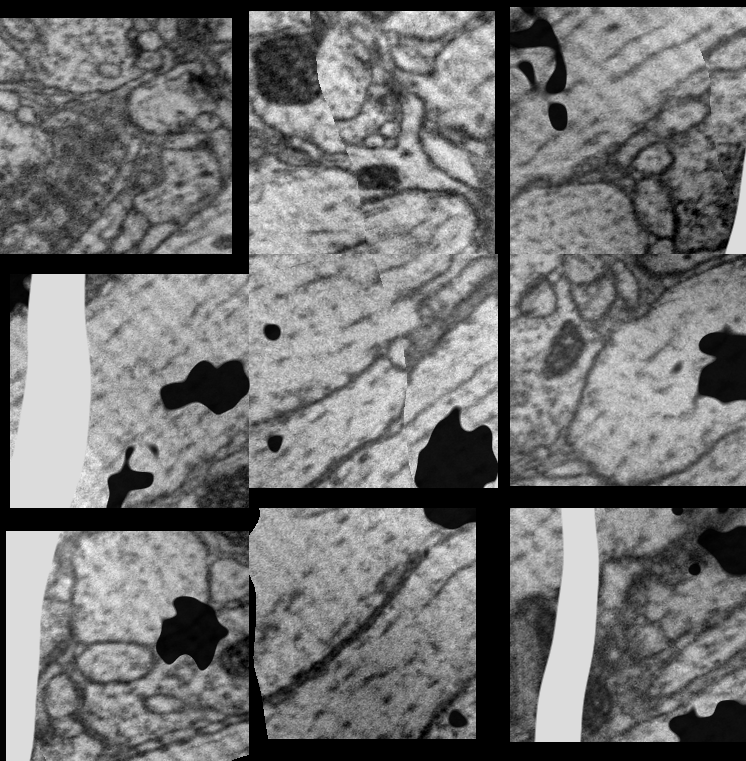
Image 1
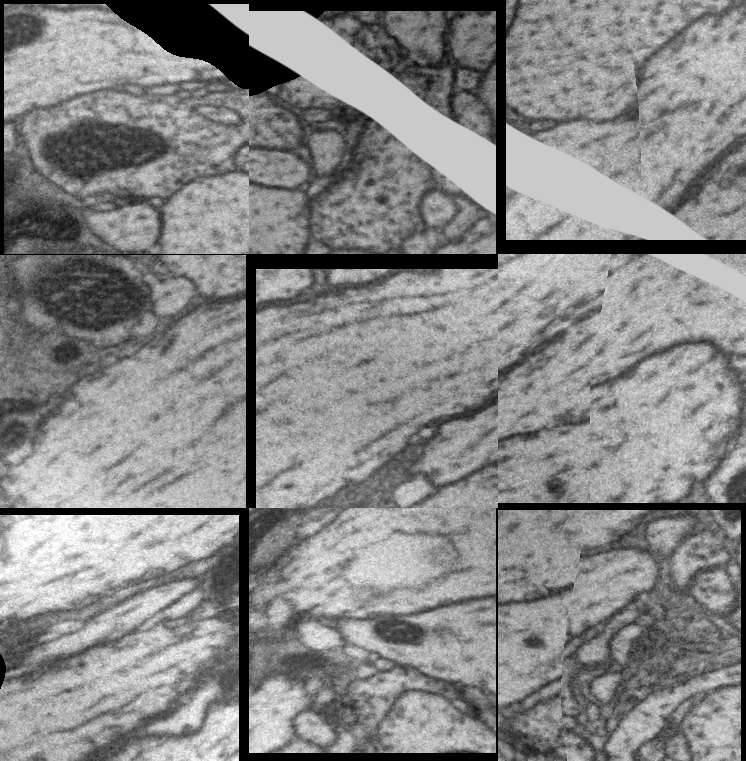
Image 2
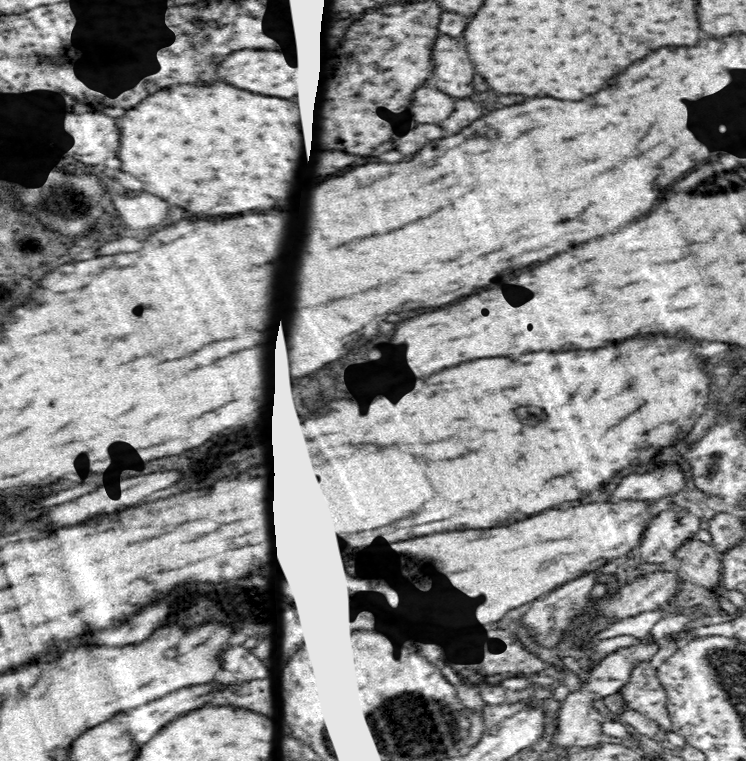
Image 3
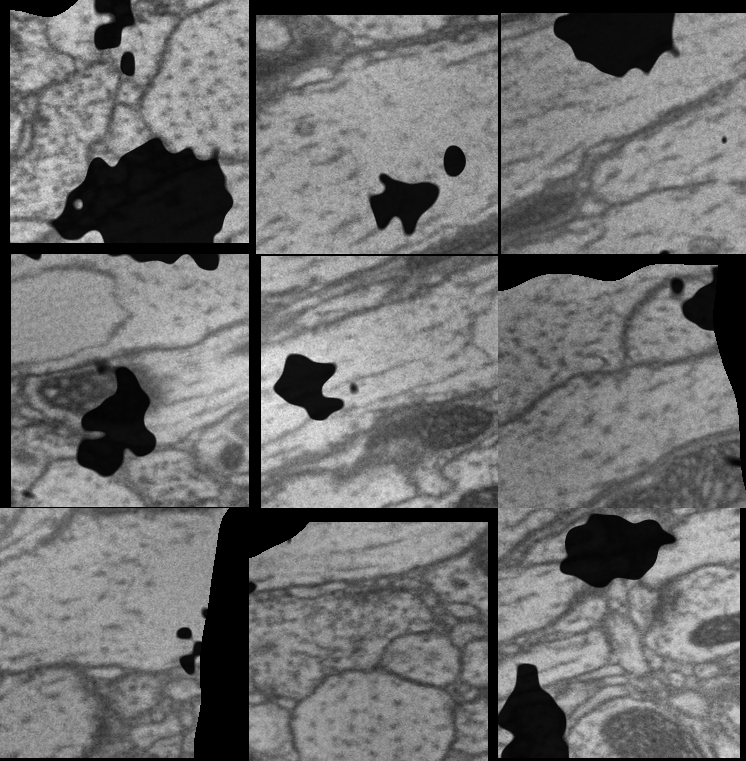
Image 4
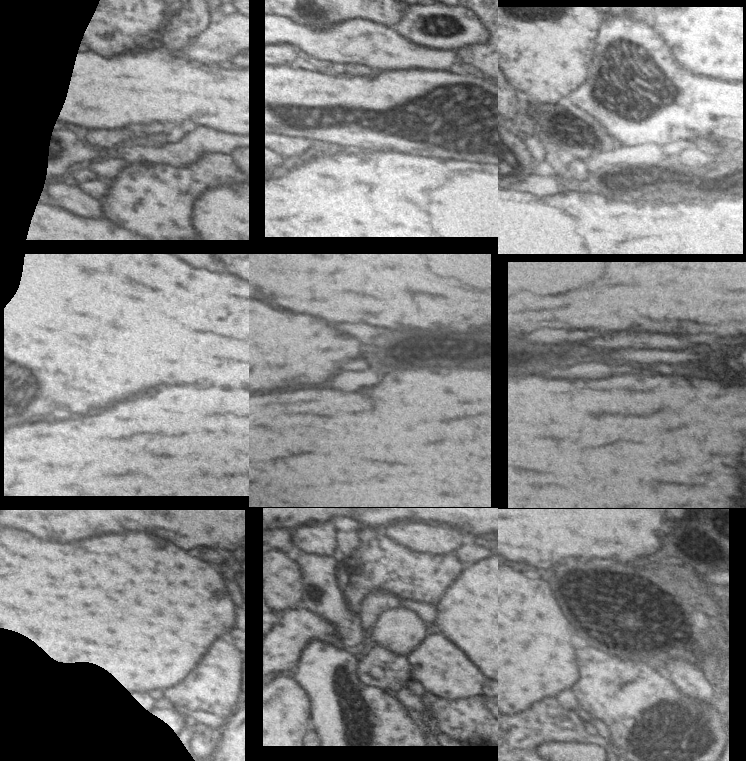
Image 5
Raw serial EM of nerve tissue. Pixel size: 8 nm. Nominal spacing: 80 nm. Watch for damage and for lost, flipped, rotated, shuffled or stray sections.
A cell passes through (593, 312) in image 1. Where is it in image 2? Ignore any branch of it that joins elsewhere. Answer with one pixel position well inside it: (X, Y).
(704, 548)

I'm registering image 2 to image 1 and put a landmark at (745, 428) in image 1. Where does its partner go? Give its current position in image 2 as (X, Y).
(578, 418)

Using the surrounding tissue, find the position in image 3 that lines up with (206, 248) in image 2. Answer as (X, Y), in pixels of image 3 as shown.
(177, 164)

